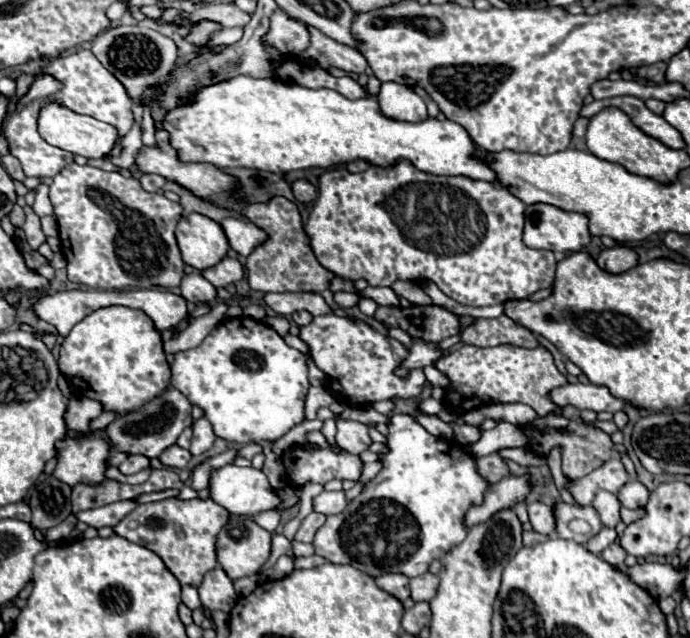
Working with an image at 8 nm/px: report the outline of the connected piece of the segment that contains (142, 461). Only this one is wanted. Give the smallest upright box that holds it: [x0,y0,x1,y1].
[119,455,149,475]

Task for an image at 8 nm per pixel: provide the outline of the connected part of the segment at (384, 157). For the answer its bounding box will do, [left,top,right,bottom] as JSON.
[163,77,497,183]

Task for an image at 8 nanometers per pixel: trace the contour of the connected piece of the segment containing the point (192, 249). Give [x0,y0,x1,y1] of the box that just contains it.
[175,213,229,271]

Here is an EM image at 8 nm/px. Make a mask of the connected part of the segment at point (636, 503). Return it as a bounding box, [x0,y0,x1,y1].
[617,481,649,509]

